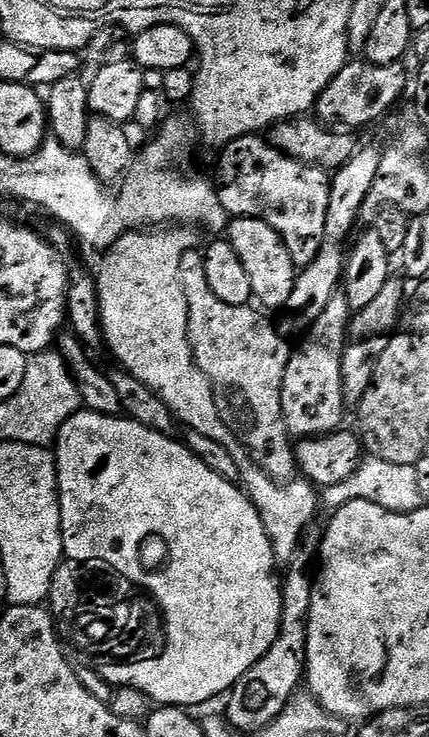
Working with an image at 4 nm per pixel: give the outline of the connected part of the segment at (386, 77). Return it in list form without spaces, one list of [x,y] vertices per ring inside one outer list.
[[[352,58],[338,70],[334,82],[322,90],[318,98],[314,112],[320,123],[329,126],[335,125],[335,120],[341,120],[343,127],[348,130],[364,128],[375,120],[380,120],[400,99],[404,91],[409,91],[410,76],[404,69],[403,63],[399,64],[375,64],[367,58]]]

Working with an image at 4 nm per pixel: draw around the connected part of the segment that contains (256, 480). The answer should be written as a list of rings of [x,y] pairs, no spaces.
[[[164,226],[159,230],[137,230],[125,232],[112,248],[103,253],[104,261],[100,264],[100,272],[96,276],[96,289],[100,299],[100,330],[103,343],[108,343],[112,356],[125,372],[134,374],[143,384],[150,386],[166,406],[172,408],[172,415],[185,429],[193,428],[198,434],[206,434],[206,438],[214,438],[214,442],[222,442],[230,454],[234,454],[234,462],[238,462],[240,480],[248,499],[258,510],[262,518],[262,526],[266,526],[266,534],[270,538],[272,548],[276,551],[276,559],[280,562],[291,561],[302,547],[302,537],[313,527],[312,519],[316,516],[316,507],[322,504],[318,489],[310,480],[293,478],[281,482],[265,472],[252,459],[247,448],[229,428],[222,422],[220,411],[216,405],[216,391],[212,388],[210,378],[202,374],[196,364],[192,347],[188,341],[188,307],[186,294],[182,294],[182,278],[178,278],[178,266],[182,266],[184,253],[195,249],[201,233],[192,226]]]

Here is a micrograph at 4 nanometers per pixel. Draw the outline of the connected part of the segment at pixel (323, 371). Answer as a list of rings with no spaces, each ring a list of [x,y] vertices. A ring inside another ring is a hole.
[[[343,294],[330,298],[326,310],[303,333],[304,341],[292,348],[292,357],[286,366],[286,378],[282,378],[282,418],[288,427],[288,435],[296,440],[311,436],[325,436],[337,431],[344,420],[344,390],[342,382],[342,354],[348,341],[348,324],[352,321],[352,307]]]

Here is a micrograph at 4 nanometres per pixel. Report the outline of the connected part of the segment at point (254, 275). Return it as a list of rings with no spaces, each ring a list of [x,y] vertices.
[[[238,216],[229,219],[226,239],[230,246],[234,246],[238,259],[242,262],[242,267],[250,277],[250,290],[255,303],[257,305],[265,304],[265,306],[260,305],[265,309],[283,309],[290,300],[291,292],[294,291],[298,269],[294,258],[290,258],[290,250],[286,250],[282,238],[276,233],[274,226],[266,226],[266,222],[262,222],[258,218]]]

